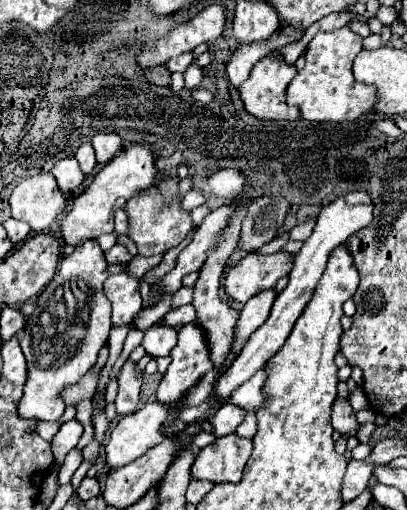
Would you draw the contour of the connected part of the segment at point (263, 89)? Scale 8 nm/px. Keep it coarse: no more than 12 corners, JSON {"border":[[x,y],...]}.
{"border":[[281,54],[255,64],[239,86],[247,112],[295,120],[285,88],[297,68]]}

